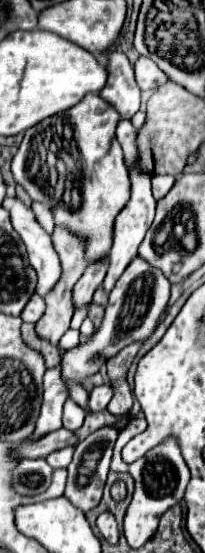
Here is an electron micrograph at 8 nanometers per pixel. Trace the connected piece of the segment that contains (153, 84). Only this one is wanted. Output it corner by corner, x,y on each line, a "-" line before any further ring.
140,56
134,62
134,72
136,72
136,84
140,86
140,90
156,90
160,84
164,84
168,78
164,72
160,72
160,68
150,60

